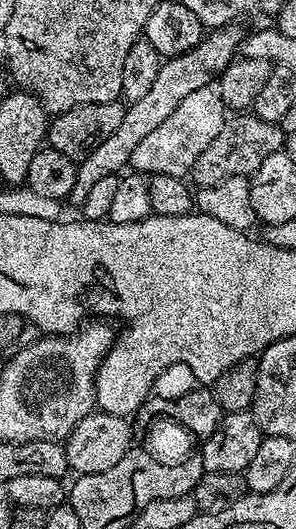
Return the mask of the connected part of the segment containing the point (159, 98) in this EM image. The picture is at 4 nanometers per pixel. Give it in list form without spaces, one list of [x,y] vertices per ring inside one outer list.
[[[234,23],[206,32],[201,42],[191,47],[191,51],[183,51],[183,55],[162,60],[159,75],[155,78],[153,86],[141,98],[128,102],[123,123],[119,123],[119,128],[108,139],[103,139],[103,143],[99,143],[99,147],[95,147],[91,155],[79,162],[75,187],[71,187],[67,198],[69,205],[71,203],[73,207],[80,207],[95,182],[107,175],[120,174],[129,165],[131,155],[135,147],[139,147],[139,142],[150,131],[156,131],[174,113],[175,107],[179,107],[179,103],[187,99],[187,95],[199,91],[199,87],[214,84],[220,78],[223,70],[240,54],[241,43],[247,36],[246,30],[241,30],[239,26],[240,24]]]

